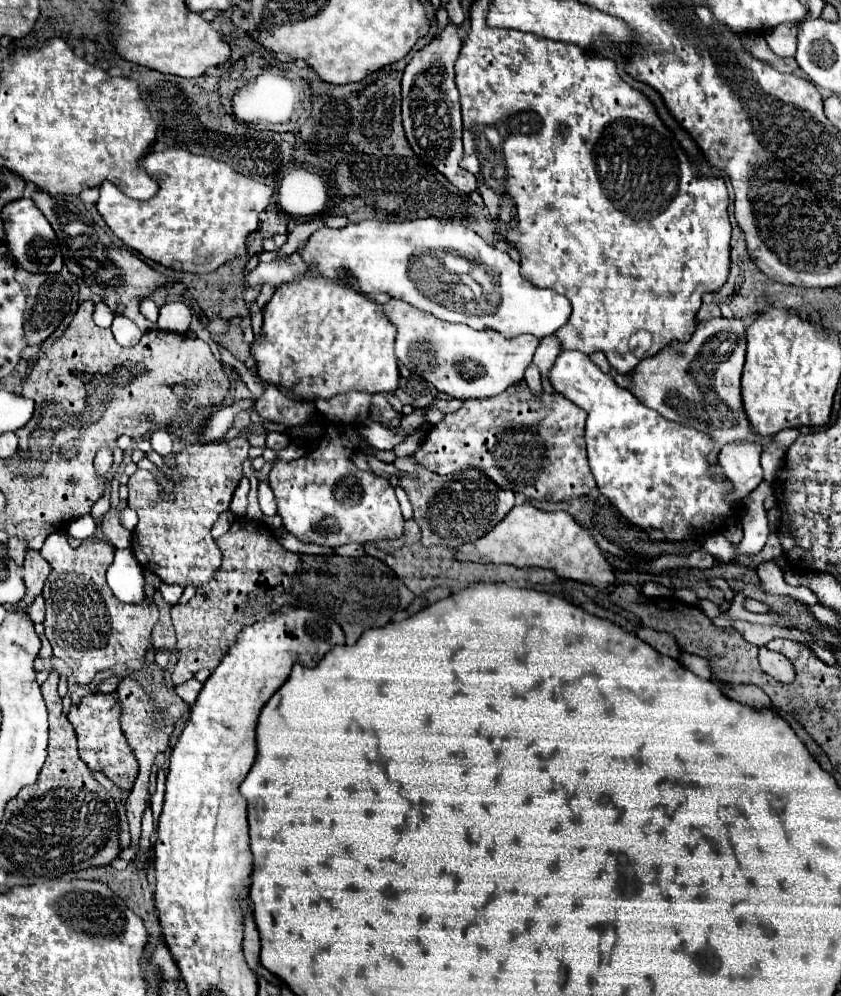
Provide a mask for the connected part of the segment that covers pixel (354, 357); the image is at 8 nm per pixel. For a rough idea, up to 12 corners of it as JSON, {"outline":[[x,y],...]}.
{"outline":[[345,274],[281,284],[257,372],[315,400],[399,384],[397,328]]}

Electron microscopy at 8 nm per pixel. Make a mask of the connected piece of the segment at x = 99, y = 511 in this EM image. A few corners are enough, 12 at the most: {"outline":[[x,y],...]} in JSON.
{"outline":[[106,484],[104,495],[93,505],[95,518],[110,508],[111,484]]}

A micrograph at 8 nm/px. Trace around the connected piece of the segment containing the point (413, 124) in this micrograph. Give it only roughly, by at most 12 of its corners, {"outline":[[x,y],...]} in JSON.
{"outline":[[461,26],[415,52],[403,74],[403,128],[423,162],[461,192],[455,60]]}

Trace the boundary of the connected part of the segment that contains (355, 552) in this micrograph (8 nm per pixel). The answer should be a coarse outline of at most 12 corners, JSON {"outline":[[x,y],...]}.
{"outline":[[347,544],[335,548],[336,554],[359,558],[365,556],[363,546]]}

